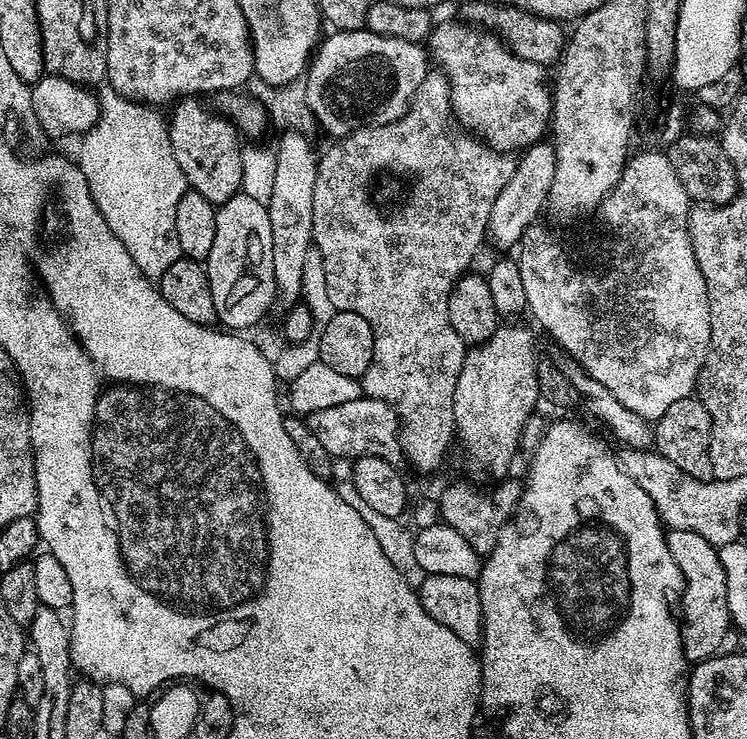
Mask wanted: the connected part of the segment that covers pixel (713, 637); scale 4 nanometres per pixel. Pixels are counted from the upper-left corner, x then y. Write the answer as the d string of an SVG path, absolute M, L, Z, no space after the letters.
M693 532L667 533L668 549L676 562L680 573L684 575L680 608L684 611L684 620L680 624L680 641L684 647L684 659L688 662L708 660L721 651L720 643L730 629L728 603L726 602L726 574L722 570L719 551Z

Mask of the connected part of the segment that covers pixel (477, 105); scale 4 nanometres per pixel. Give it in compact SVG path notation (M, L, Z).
M456 18L445 24L437 23L426 41L426 48L431 59L440 63L437 64L439 71L443 72L450 86L452 111L467 131L483 140L488 147L509 154L519 153L545 139L552 123L554 92L549 85L548 88L544 85L545 69L541 65L515 56L499 36Z

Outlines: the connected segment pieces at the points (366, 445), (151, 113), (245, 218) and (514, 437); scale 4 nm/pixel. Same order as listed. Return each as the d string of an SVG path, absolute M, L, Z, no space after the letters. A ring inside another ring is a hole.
M361 394L356 400L329 406L317 412L309 412L306 419L310 430L314 430L314 434L317 435L318 442L322 442L322 446L326 446L326 450L334 458L377 456L392 463L397 463L401 459L400 423L396 411L385 400L375 400Z
M109 83L102 84L96 92L99 102L99 121L83 135L78 163L86 178L90 194L110 226L110 230L134 259L135 265L151 280L159 280L167 267L181 259L181 246L175 229L175 211L182 194L188 190L187 180L174 158L170 146L167 123L153 107L139 101L128 100L118 94Z
M238 194L230 198L226 203L219 205L216 210L216 225L214 226L214 246L210 246L210 254L206 261L208 277L210 278L210 294L214 294L214 310L216 311L217 321L228 330L244 330L240 328L252 328L271 308L274 308L276 299L276 279L274 278L274 238L270 238L270 218L268 217L267 207L259 204L253 198L243 194Z
M504 322L496 329L496 333L484 344L475 345L471 350L465 351L462 370L458 374L458 382L454 390L454 418L456 419L455 435L458 444L464 447L468 455L468 464L476 472L492 478L504 478L509 475L512 468L512 459L520 448L520 439L524 436L524 427L532 416L536 404L541 403L538 390L538 370L536 361L536 340L532 332L520 322Z

